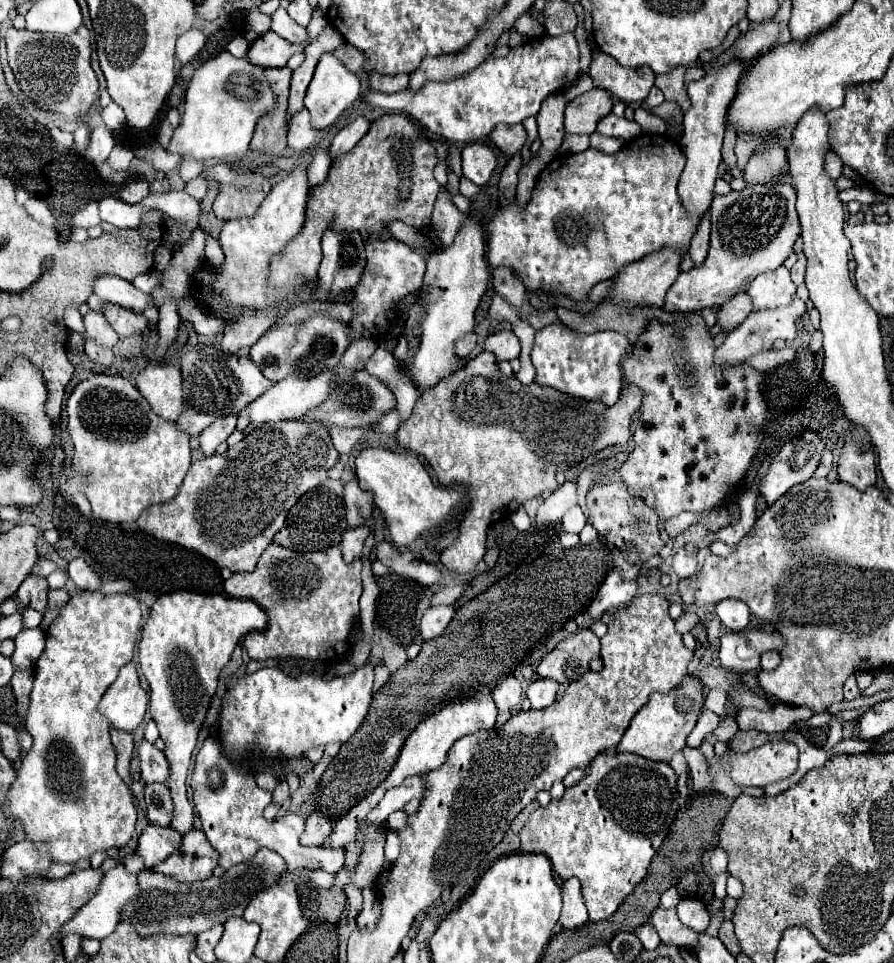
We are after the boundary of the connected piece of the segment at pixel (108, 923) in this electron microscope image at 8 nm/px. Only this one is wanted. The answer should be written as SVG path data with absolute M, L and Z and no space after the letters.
M117 865L117 867L109 869L109 871L103 875L103 879L101 879L101 885L99 885L99 891L95 893L95 897L93 897L87 905L83 905L83 907L77 911L77 915L75 915L67 925L63 925L61 933L63 933L63 935L65 935L65 933L81 933L84 938L97 940L109 936L117 927L121 907L123 907L131 897L135 897L135 893L137 893L137 879L135 879L135 875L129 875L123 865Z

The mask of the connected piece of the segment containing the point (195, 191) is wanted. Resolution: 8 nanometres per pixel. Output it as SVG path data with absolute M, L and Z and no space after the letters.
M195 177L195 179L191 179L191 181L185 185L185 191L187 191L191 197L195 197L197 201L203 201L203 197L205 197L205 193L207 193L207 179L205 179L205 177Z

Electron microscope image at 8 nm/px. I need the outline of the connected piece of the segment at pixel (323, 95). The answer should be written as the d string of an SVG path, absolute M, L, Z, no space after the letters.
M333 53L323 55L321 61L319 61L319 65L317 65L317 69L315 69L313 81L311 81L307 97L305 97L305 107L311 113L311 125L313 125L313 129L321 131L321 129L329 127L347 107L351 107L351 103L359 97L359 93L361 93L359 77L355 73L351 73L341 61L337 61L333 57Z

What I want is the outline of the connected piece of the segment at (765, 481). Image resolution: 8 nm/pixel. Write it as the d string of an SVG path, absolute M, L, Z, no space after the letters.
M811 431L787 441L781 447L781 451L773 457L765 477L761 479L759 493L765 499L765 503L775 503L793 485L811 479L819 465L823 447L823 439Z

